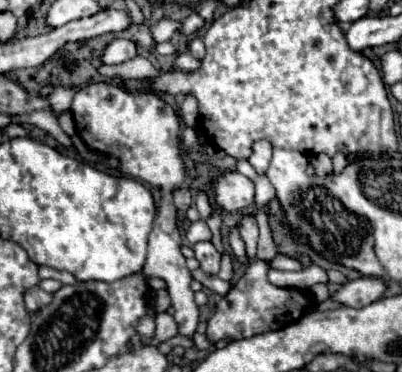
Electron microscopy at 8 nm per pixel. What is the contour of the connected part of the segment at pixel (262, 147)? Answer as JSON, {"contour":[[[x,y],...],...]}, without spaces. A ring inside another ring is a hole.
{"contour":[[[260,139],[258,143],[254,143],[252,155],[250,155],[248,161],[252,163],[252,167],[254,167],[258,173],[264,173],[264,171],[268,169],[270,157],[272,157],[272,145],[270,145],[270,141]]]}

